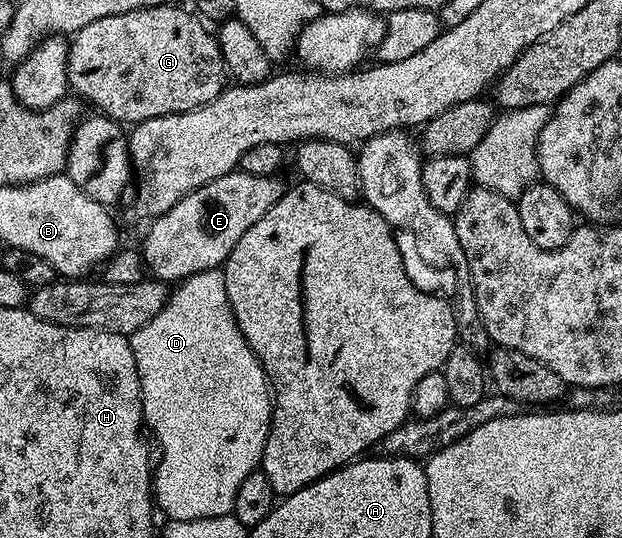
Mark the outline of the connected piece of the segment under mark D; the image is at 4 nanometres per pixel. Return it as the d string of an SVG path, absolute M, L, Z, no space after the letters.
M222 268L206 269L170 290L165 307L145 327L130 334L139 372L146 428L159 440L163 454L153 469L153 501L173 521L226 517L237 499L237 487L260 468L271 426L273 394L267 372L241 335L225 291Z

